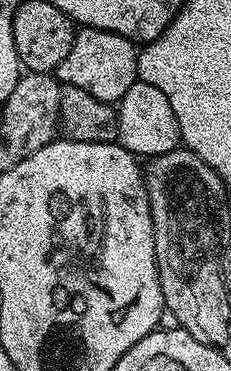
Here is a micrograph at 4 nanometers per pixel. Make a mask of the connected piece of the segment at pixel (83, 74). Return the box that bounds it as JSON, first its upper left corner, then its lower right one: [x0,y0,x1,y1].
[54,27,138,105]

